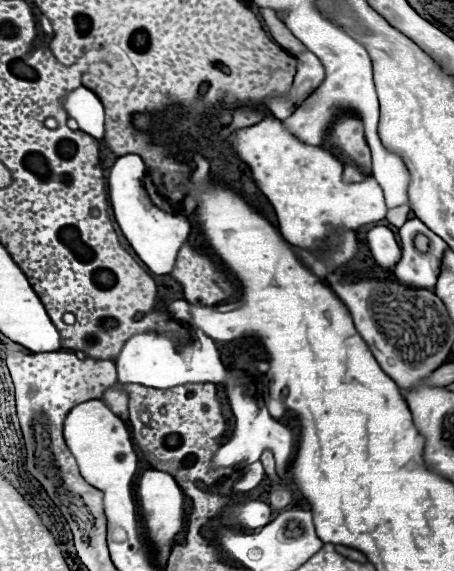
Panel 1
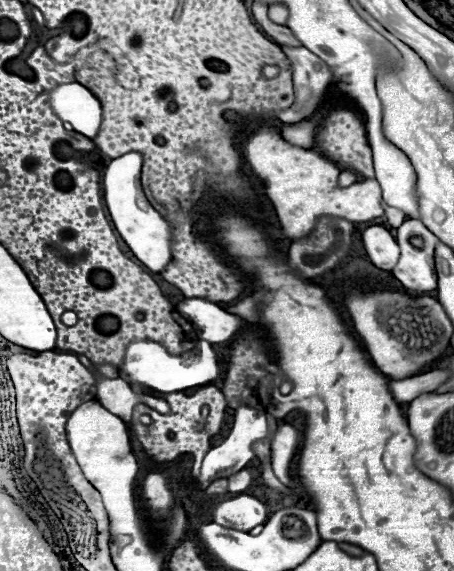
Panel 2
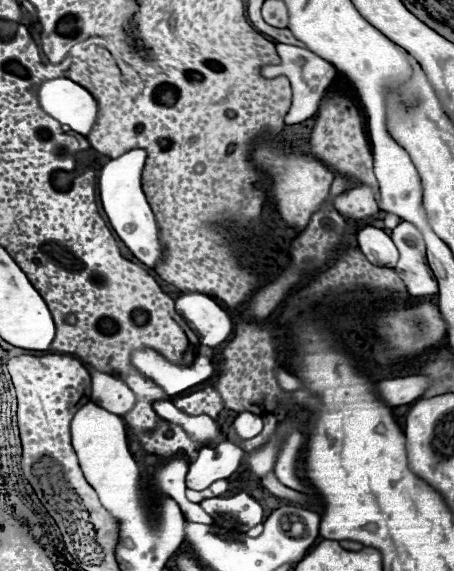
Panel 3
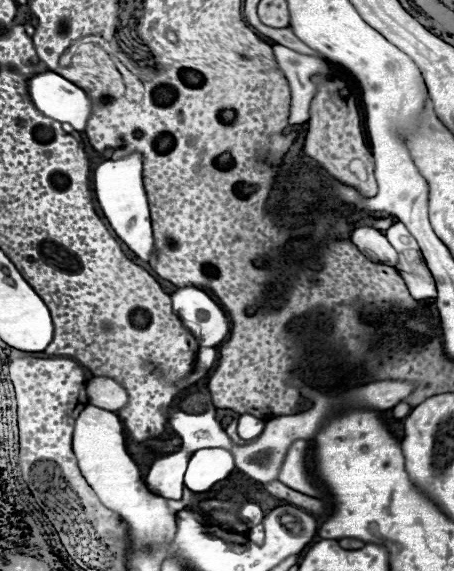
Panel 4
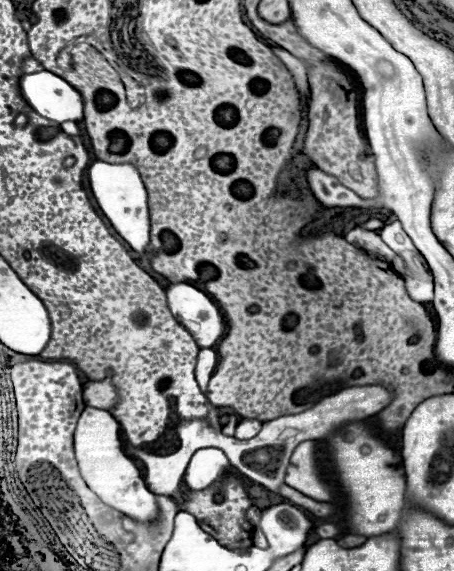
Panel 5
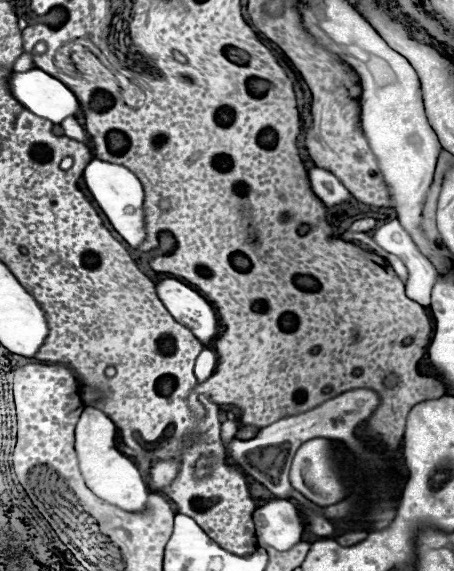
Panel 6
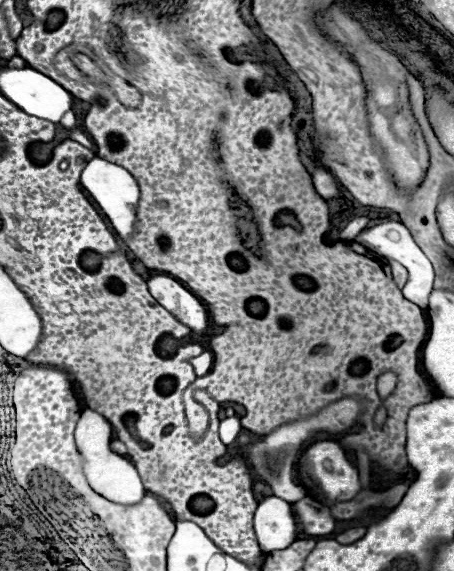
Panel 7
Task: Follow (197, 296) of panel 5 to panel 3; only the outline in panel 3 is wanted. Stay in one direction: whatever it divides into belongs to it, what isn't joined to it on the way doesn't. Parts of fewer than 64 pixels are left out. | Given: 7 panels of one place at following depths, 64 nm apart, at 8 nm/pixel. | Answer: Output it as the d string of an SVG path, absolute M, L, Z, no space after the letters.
M182 293L176 300L176 312L190 324L204 346L222 344L234 330L234 320L210 297L200 293Z

